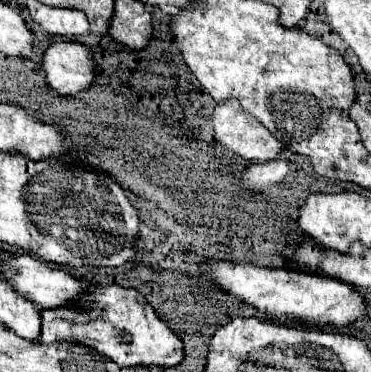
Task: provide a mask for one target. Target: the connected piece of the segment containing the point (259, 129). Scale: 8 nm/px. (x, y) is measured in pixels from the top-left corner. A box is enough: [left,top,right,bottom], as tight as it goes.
[213,100,283,162]

